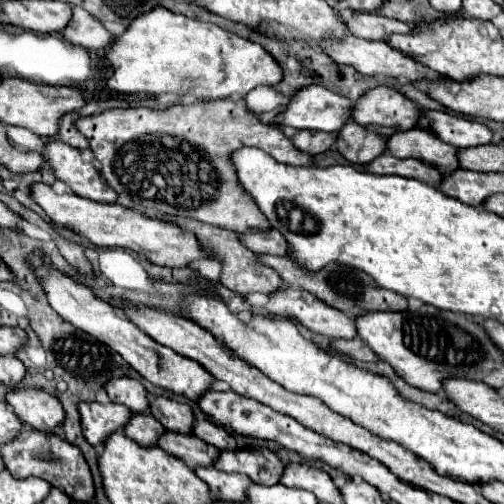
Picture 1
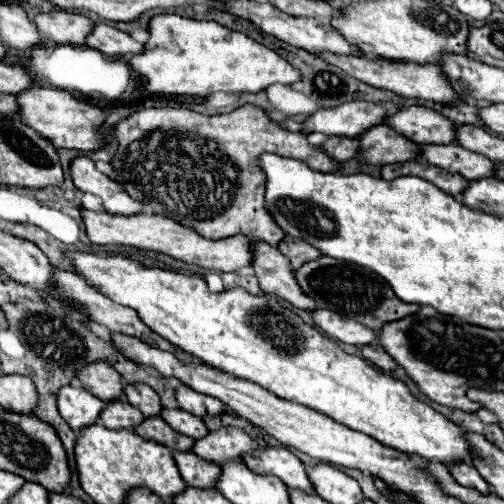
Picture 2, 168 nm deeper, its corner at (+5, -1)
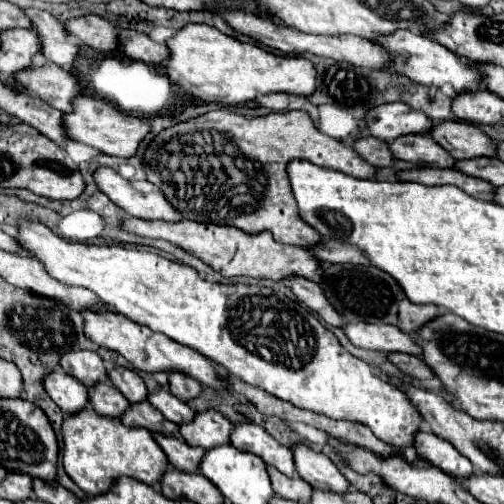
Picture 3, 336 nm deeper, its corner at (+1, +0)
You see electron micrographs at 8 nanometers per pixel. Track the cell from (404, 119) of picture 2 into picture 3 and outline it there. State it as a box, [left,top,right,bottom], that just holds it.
[429,121,495,159]

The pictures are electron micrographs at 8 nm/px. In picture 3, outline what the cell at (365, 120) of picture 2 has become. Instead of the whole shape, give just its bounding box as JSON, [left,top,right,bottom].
[365,103,431,141]

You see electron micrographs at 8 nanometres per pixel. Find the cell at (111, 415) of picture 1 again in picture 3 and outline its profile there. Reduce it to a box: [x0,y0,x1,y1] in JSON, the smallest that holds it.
[43,369,89,415]

